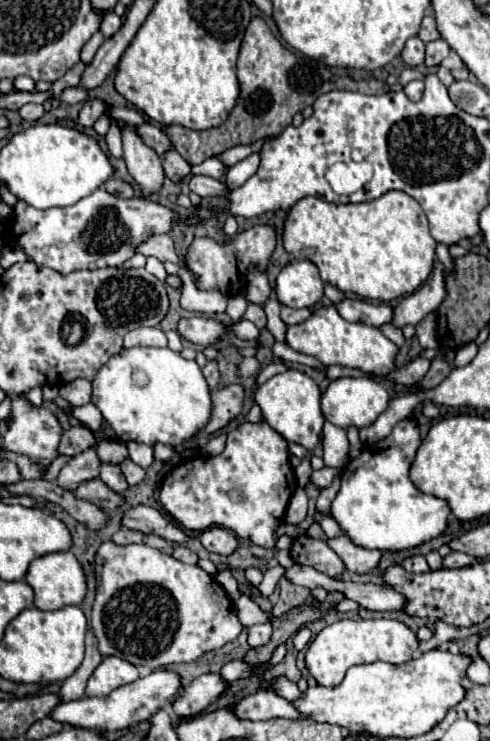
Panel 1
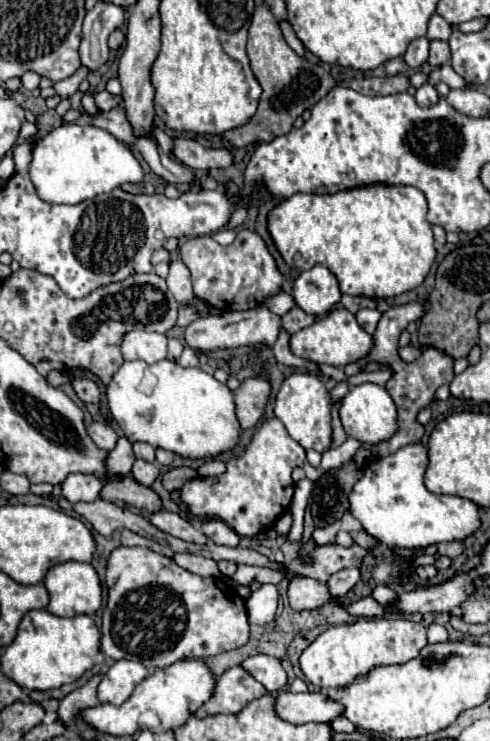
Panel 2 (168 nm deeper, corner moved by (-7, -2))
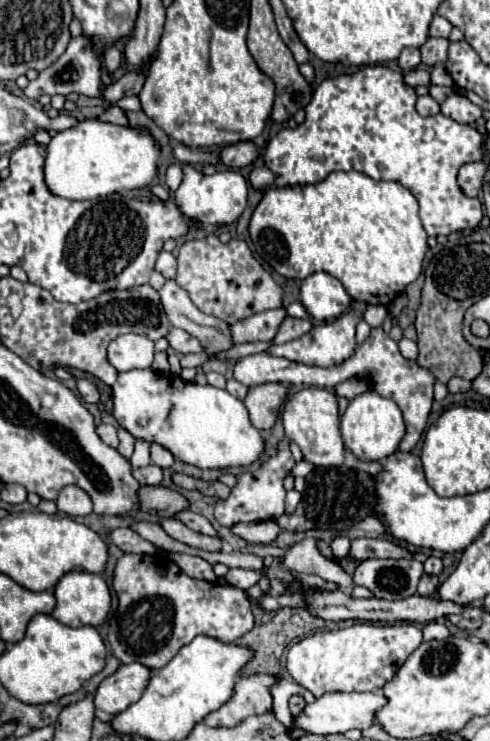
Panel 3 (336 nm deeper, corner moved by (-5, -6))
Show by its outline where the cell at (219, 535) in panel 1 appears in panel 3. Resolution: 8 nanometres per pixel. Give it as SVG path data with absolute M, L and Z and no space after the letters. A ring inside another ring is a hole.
M190 509L180 511L180 513L176 515L176 519L182 521L186 527L198 531L198 533L204 533L204 535L216 535L216 531L214 531L214 527L208 523L208 519L204 519L202 515L198 515L198 513L190 511Z

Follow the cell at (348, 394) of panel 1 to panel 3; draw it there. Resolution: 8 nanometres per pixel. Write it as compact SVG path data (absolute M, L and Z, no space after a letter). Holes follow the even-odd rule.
M366 391L350 401L340 423L344 445L360 461L382 461L398 451L398 443L406 433L406 425L398 405L392 399L380 397L376 391Z

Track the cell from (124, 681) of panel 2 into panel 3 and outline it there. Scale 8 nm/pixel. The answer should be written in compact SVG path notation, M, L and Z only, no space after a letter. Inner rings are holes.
M130 663L130 665L120 665L120 669L106 677L94 697L96 709L108 713L108 715L118 715L132 703L136 703L146 689L146 683L150 679L150 669L144 667L142 663Z

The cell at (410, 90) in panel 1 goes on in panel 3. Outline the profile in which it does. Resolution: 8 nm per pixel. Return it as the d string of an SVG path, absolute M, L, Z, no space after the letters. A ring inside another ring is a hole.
M426 95L426 97L418 97L416 109L418 109L418 113L420 113L422 117L428 117L428 115L436 115L436 113L440 113L440 105L438 105L430 95Z

